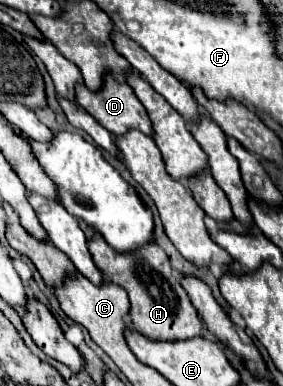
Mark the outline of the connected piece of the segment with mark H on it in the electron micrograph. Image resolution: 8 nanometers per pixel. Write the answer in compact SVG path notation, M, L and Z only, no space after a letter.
M96 235L90 241L90 253L102 275L128 293L132 329L152 341L180 341L202 337L202 321L198 319L198 313L192 307L180 279L172 273L168 255L156 243L150 243L138 253L116 253L100 235Z

